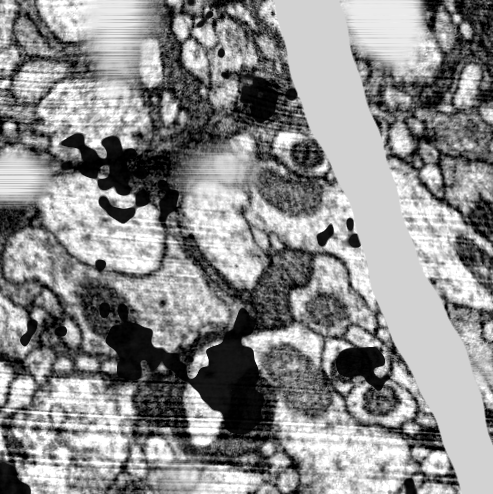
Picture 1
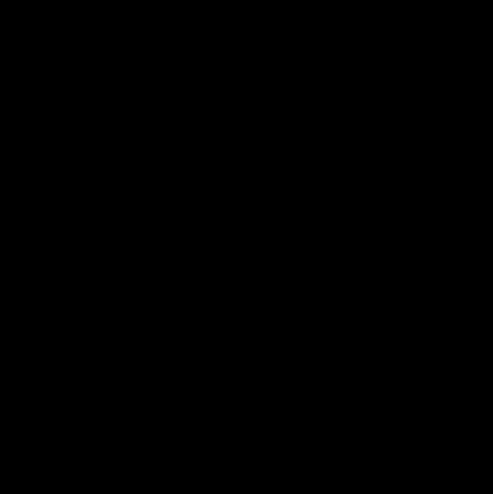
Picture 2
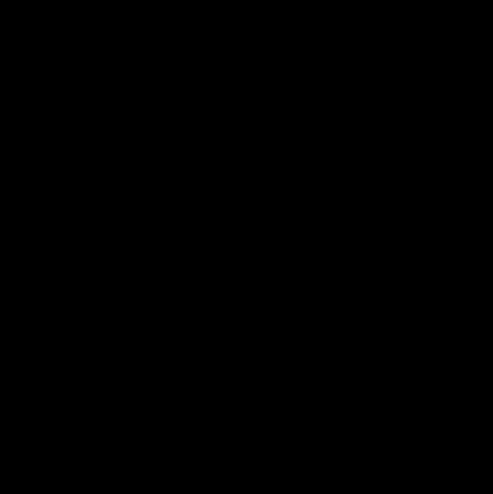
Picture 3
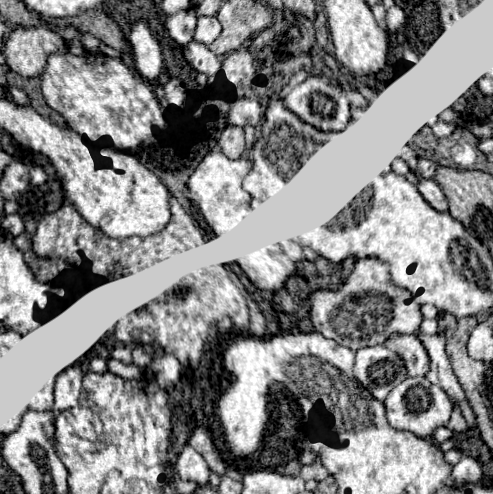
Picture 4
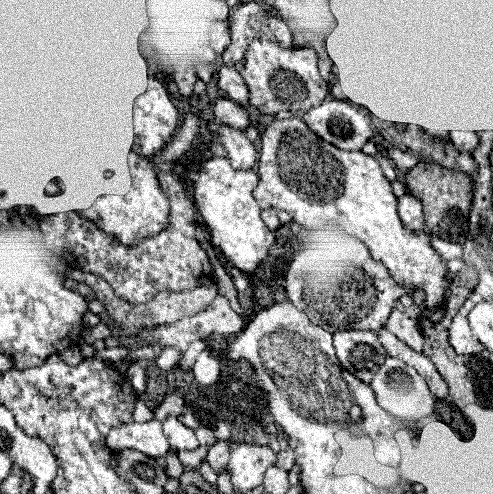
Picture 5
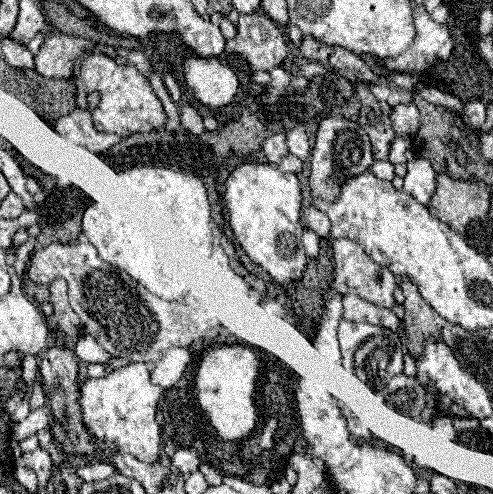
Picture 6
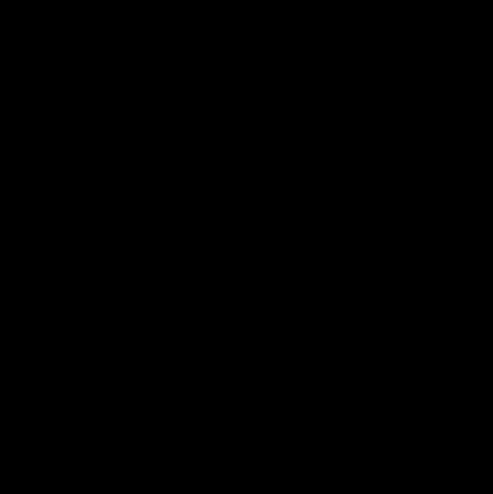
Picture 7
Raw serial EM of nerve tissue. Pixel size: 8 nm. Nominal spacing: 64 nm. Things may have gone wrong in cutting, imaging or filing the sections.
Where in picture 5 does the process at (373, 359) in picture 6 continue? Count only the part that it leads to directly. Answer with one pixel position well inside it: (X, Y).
(361, 354)

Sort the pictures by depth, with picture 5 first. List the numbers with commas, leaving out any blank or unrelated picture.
5, 4, 1, 6

